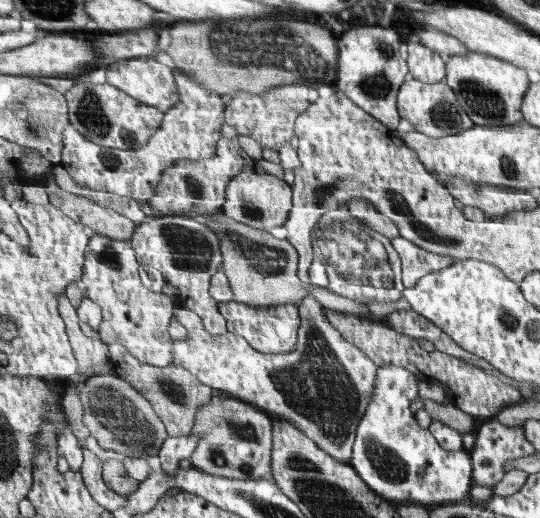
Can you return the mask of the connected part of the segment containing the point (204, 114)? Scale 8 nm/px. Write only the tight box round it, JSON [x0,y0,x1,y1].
[60,30,227,203]

